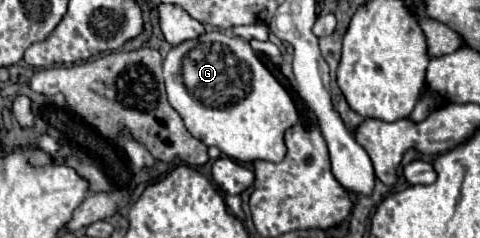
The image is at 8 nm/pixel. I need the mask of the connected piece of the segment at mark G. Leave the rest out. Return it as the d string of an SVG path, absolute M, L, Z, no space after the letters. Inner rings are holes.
M206 32L196 40L186 40L174 46L164 60L164 80L170 104L182 116L188 132L206 146L218 146L222 154L238 162L252 162L258 158L280 162L284 158L284 132L298 124L298 112L290 94L258 60L256 52L244 38L224 32Z

